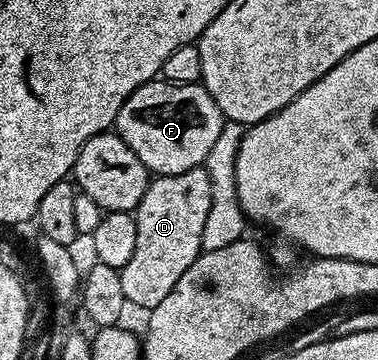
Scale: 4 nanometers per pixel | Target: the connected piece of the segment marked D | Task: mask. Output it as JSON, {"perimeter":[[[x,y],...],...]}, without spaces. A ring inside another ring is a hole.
{"perimeter":[[[203,167],[184,173],[159,175],[148,184],[139,208],[133,213],[137,223],[137,247],[133,247],[133,259],[129,259],[129,263],[125,263],[125,267],[119,270],[121,289],[125,291],[132,306],[140,305],[143,311],[157,307],[157,303],[161,303],[161,299],[165,299],[165,295],[169,295],[173,287],[177,287],[177,279],[181,279],[181,275],[185,275],[185,271],[189,271],[189,267],[199,258],[202,232],[209,216],[210,203],[210,175]]]}

